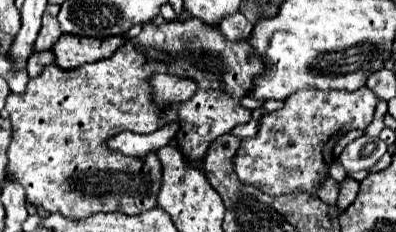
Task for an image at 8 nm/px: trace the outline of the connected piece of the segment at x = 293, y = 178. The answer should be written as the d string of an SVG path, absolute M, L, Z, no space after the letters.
M359 87L351 93L345 89L309 89L293 93L283 101L285 105L281 109L265 113L259 119L259 133L255 137L241 139L233 157L233 169L239 181L271 197L291 193L317 195L329 175L335 141L353 129L367 129L373 121L377 101L375 93L367 87Z

